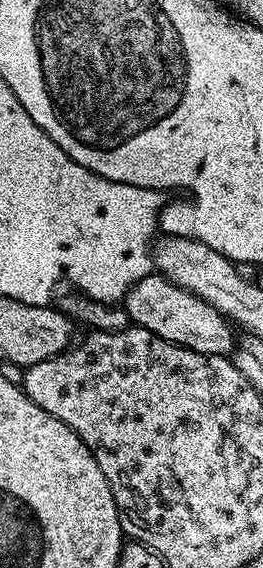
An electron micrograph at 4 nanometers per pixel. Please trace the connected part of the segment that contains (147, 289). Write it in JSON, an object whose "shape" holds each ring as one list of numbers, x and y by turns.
{"shape":[[158,273,149,274,134,283,127,291,125,306,131,318,128,320,134,326,149,329,149,333,157,333,157,337,175,343,178,347,188,347,206,355,230,356,236,346,236,332,226,315,213,309,213,305,201,297,173,285,173,281]]}

